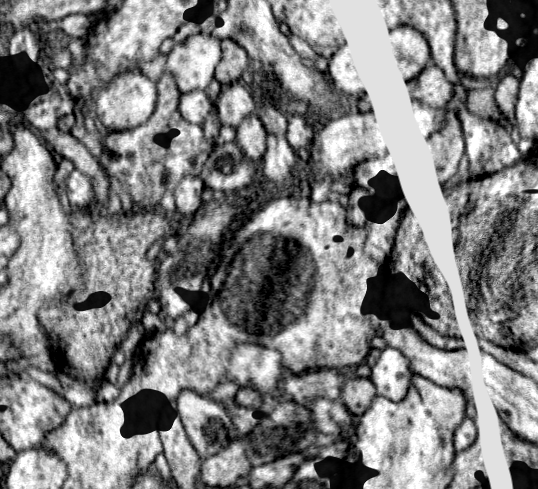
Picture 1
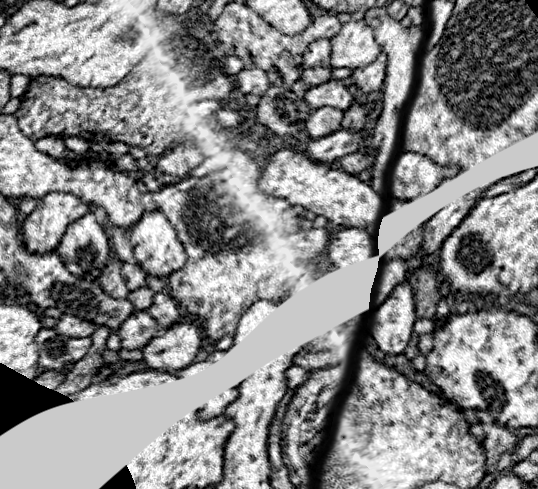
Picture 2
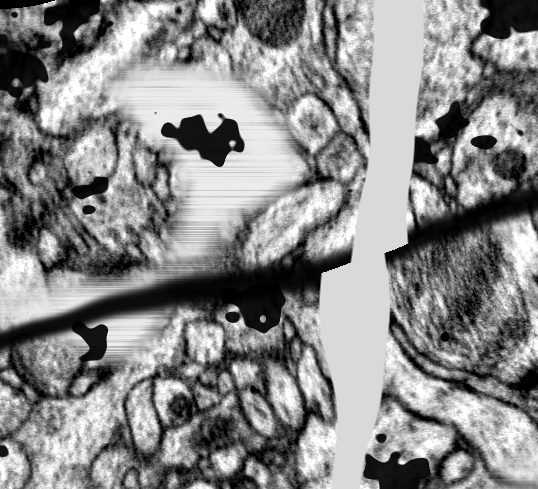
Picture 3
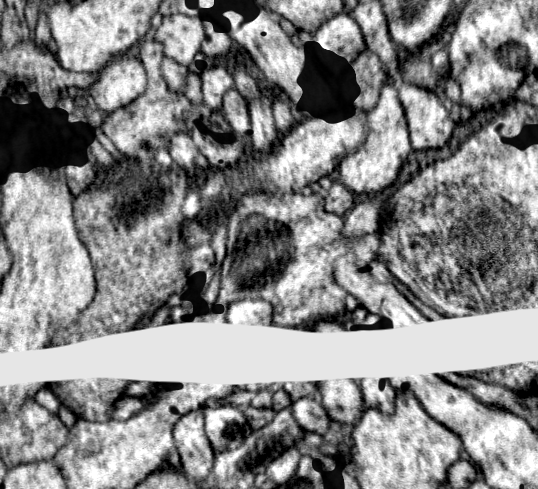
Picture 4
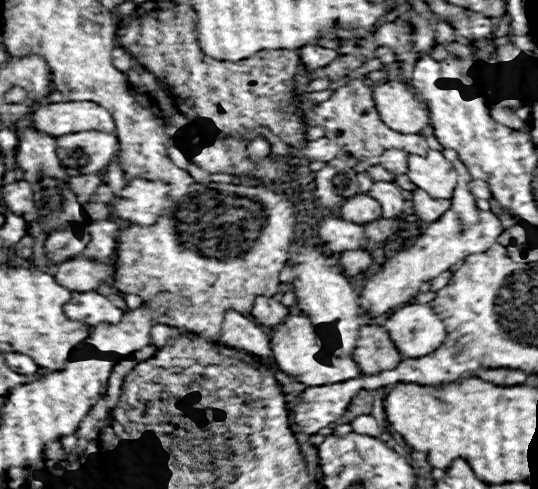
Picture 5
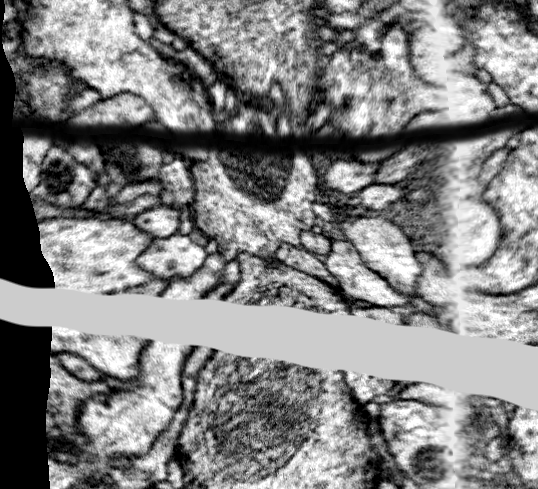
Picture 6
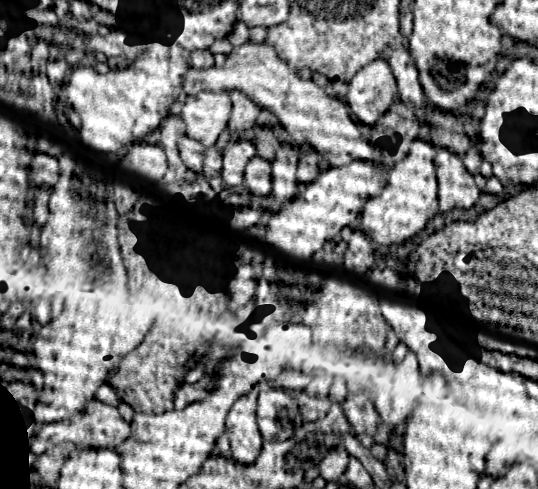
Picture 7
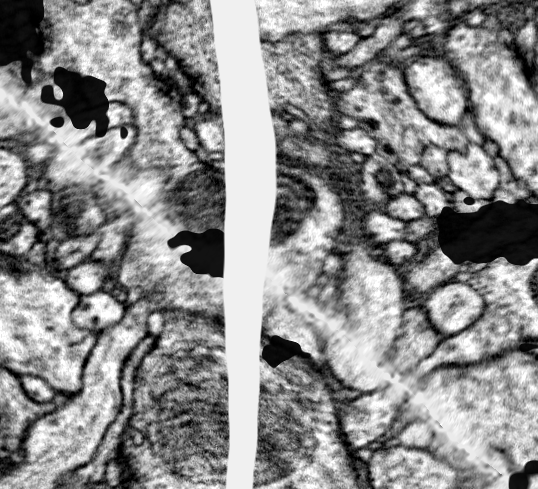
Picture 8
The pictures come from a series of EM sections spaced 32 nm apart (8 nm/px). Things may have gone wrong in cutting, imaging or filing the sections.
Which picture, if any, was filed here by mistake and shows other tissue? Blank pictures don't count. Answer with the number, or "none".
none

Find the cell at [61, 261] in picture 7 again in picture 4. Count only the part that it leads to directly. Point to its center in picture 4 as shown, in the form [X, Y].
[51, 281]

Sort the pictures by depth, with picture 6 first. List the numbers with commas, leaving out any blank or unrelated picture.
6, 1, 8, 5, 3, 4, 2, 7

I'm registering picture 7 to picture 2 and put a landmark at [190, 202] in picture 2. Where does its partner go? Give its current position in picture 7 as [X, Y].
[277, 296]

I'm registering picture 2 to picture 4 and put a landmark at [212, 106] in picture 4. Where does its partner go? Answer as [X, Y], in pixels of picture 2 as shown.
[310, 99]

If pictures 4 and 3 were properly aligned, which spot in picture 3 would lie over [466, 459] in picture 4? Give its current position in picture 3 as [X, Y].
[462, 448]

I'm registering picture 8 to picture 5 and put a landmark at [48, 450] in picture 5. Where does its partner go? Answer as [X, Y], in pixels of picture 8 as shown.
[65, 485]

